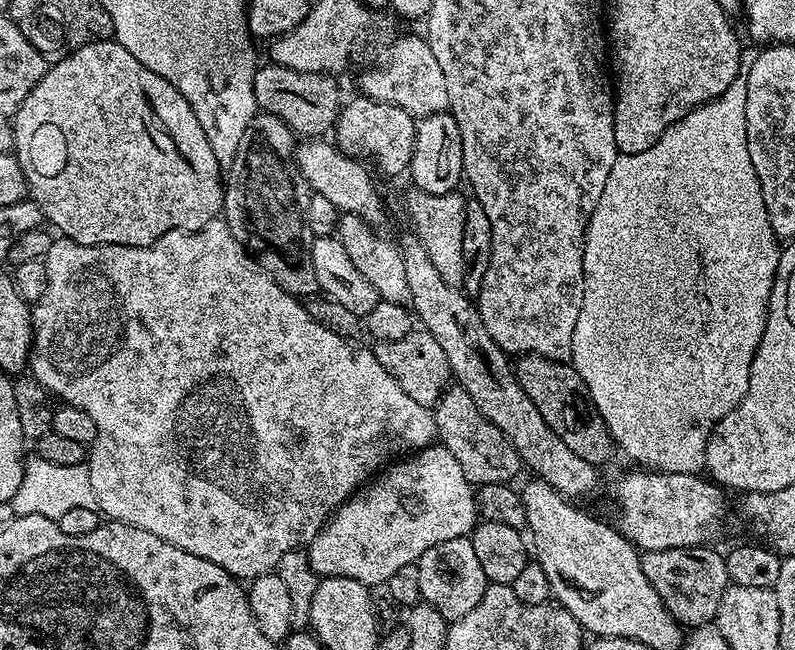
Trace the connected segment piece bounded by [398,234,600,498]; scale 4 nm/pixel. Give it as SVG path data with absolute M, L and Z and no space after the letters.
M415 234L407 235L398 240L398 247L404 253L404 261L406 262L406 283L410 286L410 294L412 295L410 308L415 319L419 323L420 320L424 323L421 324L423 331L429 332L438 341L438 346L442 346L442 350L446 354L446 368L451 379L453 376L456 379L453 381L459 387L464 388L466 394L470 394L470 398L474 398L474 406L478 406L480 413L490 422L494 422L494 426L498 426L498 430L502 430L502 434L506 434L506 438L514 446L514 450L518 450L521 465L527 471L529 468L533 477L544 480L555 492L565 498L590 495L600 480L599 474L596 473L599 472L597 465L585 462L583 458L578 458L578 454L574 454L574 450L570 450L570 446L566 446L566 442L562 442L562 438L558 438L558 434L554 434L554 430L550 430L550 426L546 426L542 414L538 414L538 406L534 406L534 402L530 402L530 398L526 398L526 390L522 390L509 357L497 346L494 338L490 338L490 330L486 330L486 326L482 322L479 307L473 301L471 304L468 301L471 299L460 288L446 286L446 282L442 282L438 270L434 270L434 262L430 262L430 254L426 254L426 246L420 244L420 239Z

